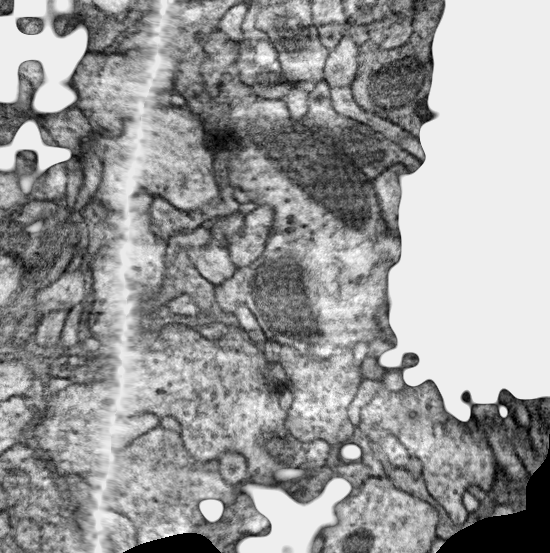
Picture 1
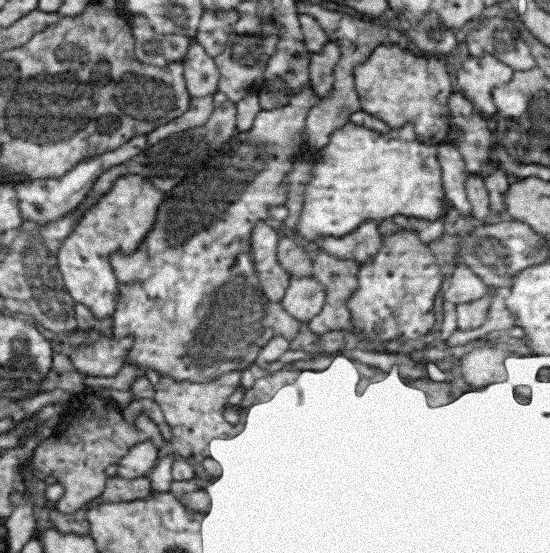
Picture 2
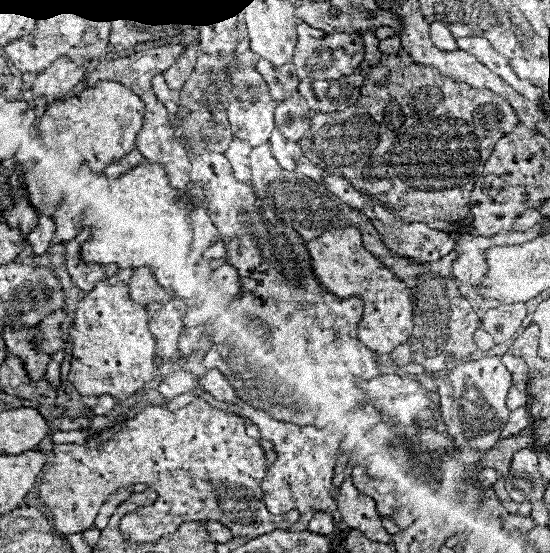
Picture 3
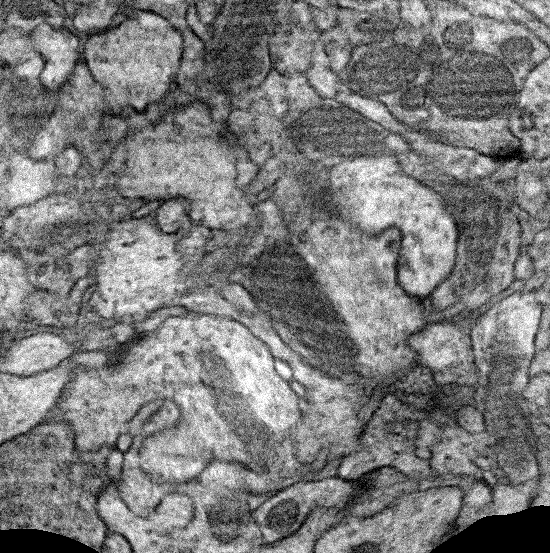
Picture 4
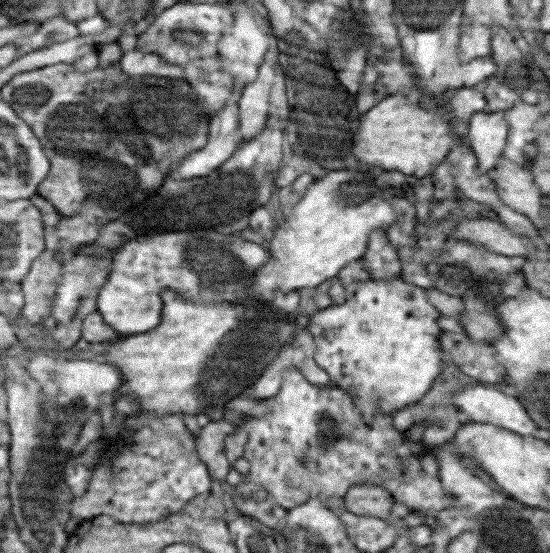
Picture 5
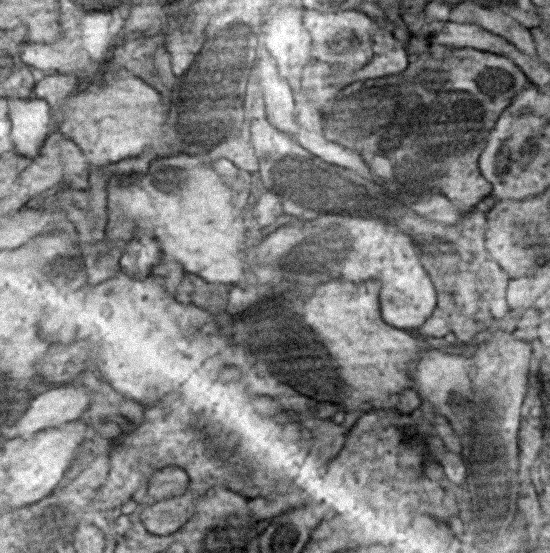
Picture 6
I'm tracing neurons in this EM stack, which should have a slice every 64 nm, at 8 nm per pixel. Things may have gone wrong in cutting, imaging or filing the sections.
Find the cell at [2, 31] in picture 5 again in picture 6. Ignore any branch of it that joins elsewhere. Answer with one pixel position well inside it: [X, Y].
[527, 20]

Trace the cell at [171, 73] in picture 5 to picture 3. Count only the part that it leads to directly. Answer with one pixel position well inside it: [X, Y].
[372, 53]

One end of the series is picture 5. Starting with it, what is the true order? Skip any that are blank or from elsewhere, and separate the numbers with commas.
5, 6, 4, 3, 2, 1

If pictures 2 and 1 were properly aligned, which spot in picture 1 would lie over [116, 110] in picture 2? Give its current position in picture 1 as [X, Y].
[419, 94]

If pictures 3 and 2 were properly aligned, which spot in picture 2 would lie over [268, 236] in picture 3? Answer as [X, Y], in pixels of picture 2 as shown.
[216, 190]

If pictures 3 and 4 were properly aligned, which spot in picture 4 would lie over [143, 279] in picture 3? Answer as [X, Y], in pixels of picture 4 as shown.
[171, 211]

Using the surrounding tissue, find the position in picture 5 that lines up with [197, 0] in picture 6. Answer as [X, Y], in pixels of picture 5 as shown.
[335, 17]

